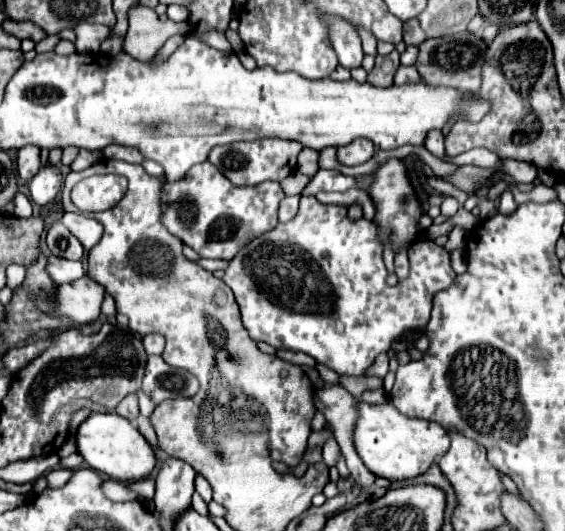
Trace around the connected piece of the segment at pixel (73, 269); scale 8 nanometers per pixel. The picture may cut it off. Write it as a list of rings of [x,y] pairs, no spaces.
[[[49,257],[49,265],[47,265],[47,273],[53,277],[53,281],[57,285],[81,279],[85,275],[85,269],[81,265],[81,261],[69,261],[69,259],[61,259],[61,257]]]

